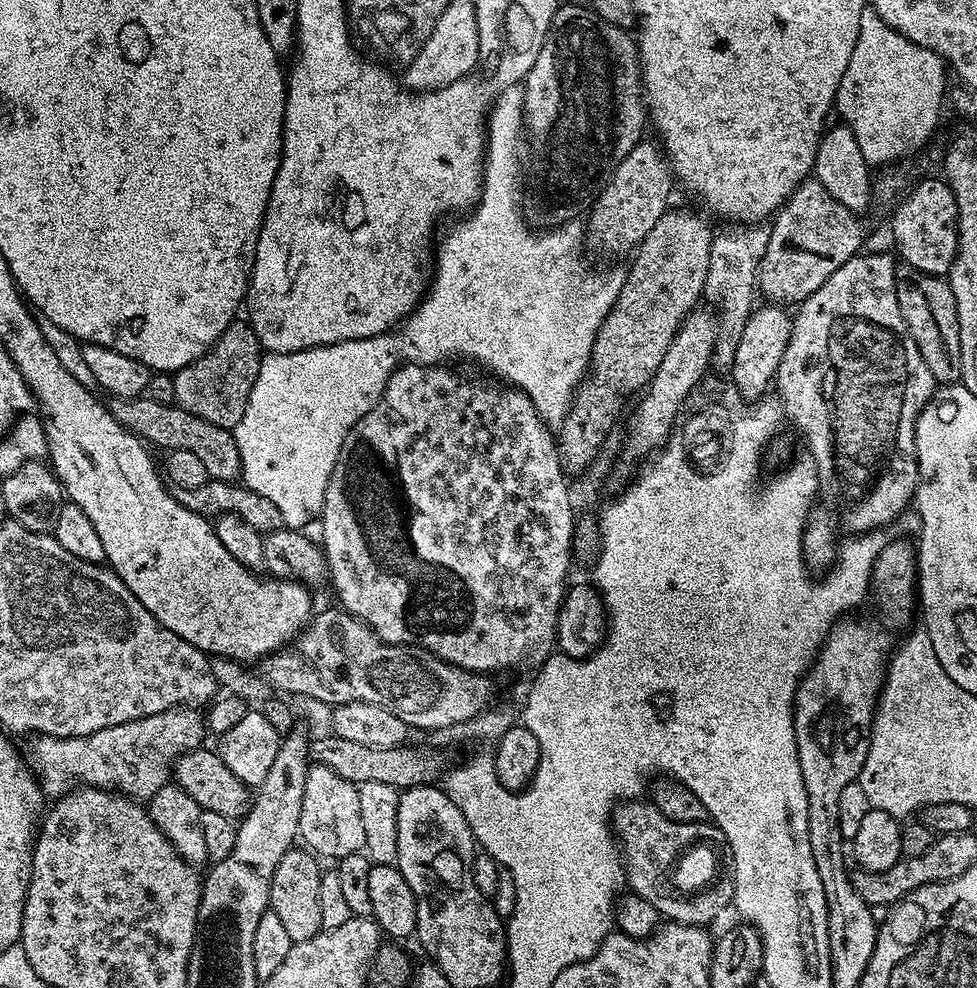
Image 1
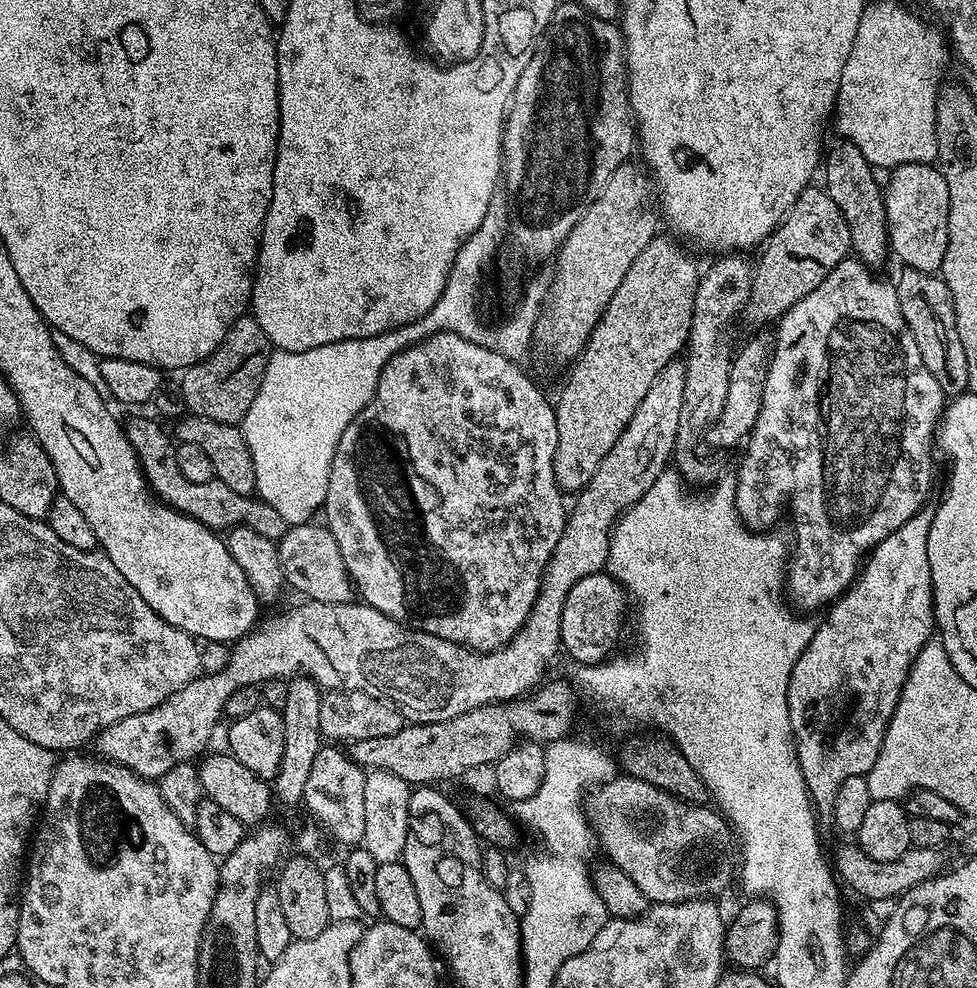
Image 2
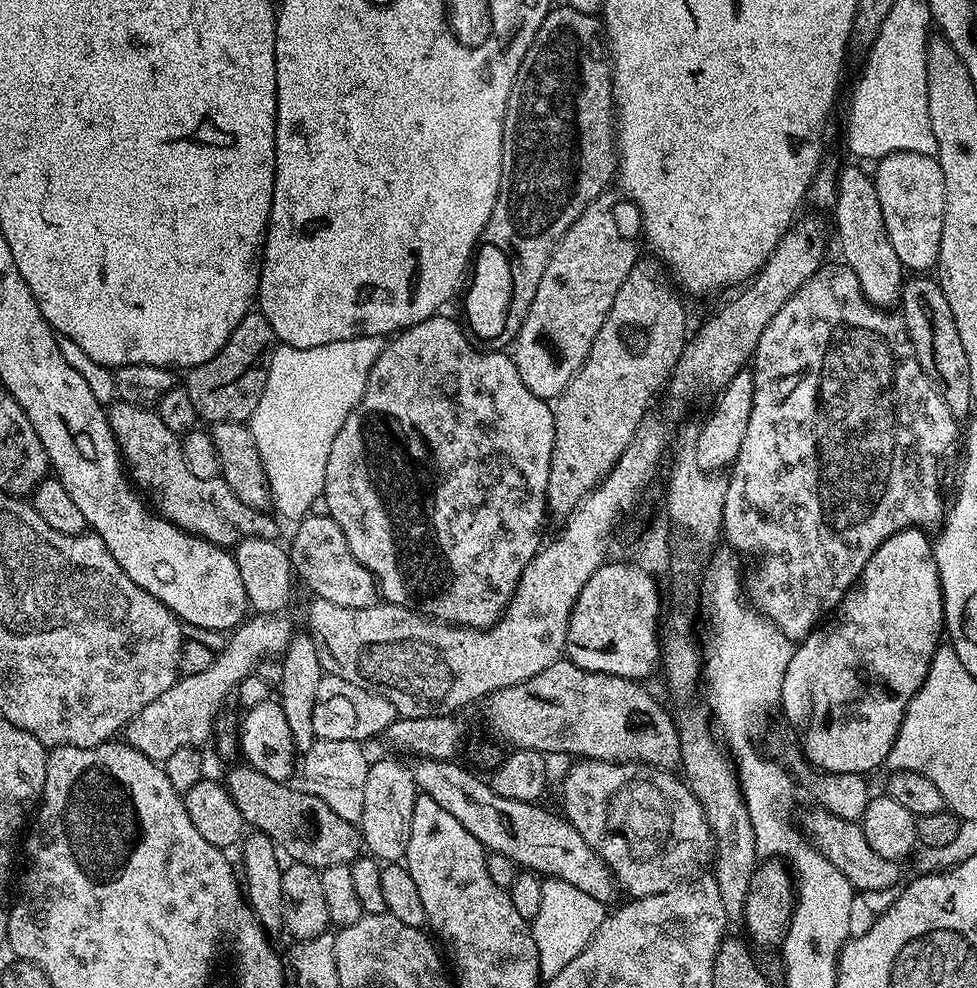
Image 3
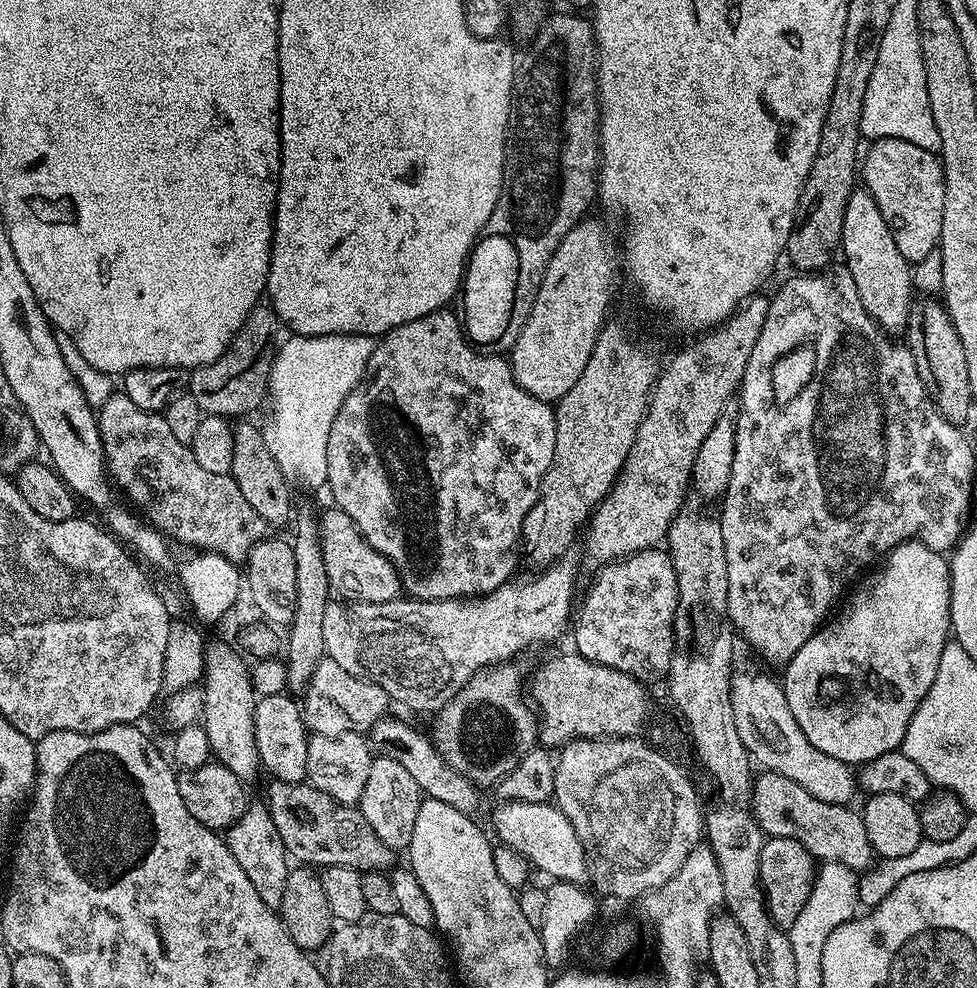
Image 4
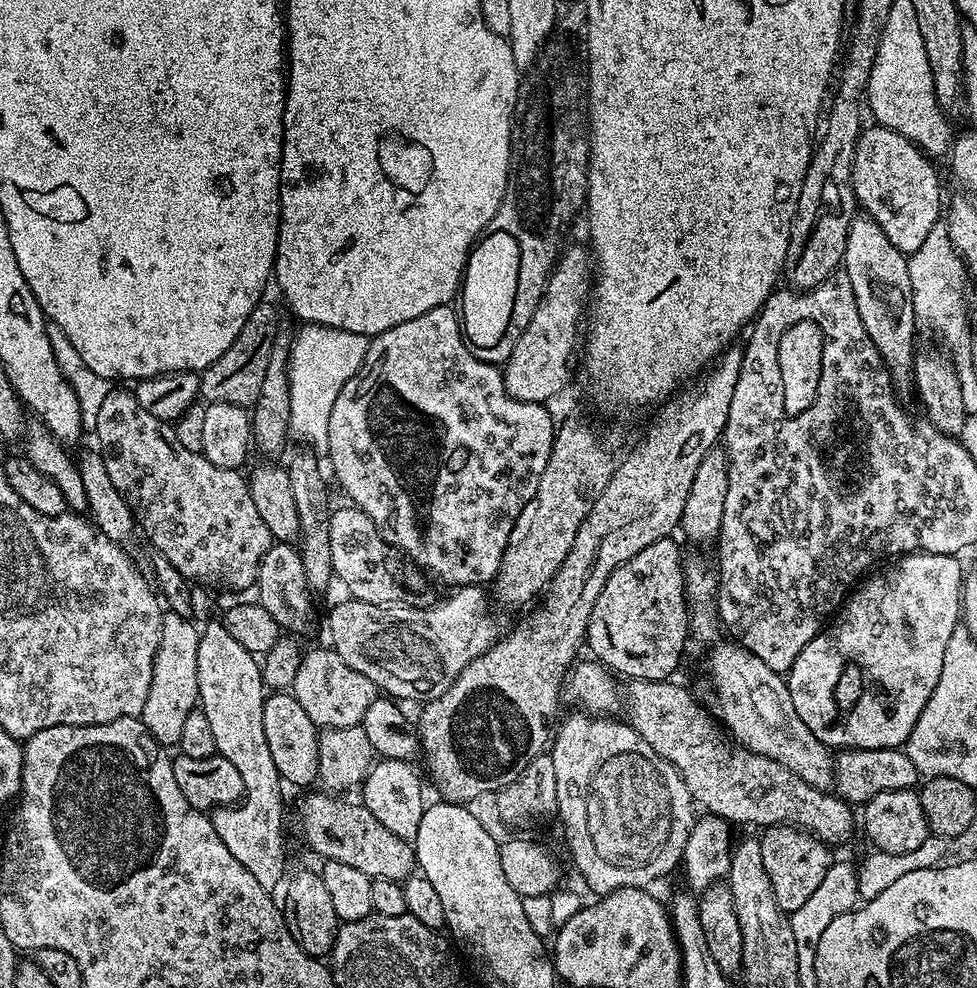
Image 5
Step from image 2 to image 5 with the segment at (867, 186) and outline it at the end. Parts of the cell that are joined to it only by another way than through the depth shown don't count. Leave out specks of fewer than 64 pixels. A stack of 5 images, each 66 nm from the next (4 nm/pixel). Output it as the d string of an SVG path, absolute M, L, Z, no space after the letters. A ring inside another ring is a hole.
M857 214L850 222L842 271L850 278L854 302L858 302L858 318L862 318L866 334L870 334L874 346L884 359L893 385L901 393L911 393L914 388L914 365L918 351L918 321L910 286L908 256L900 252L898 246L894 246L894 242L886 238L886 234L882 234L882 226L878 226L874 218Z

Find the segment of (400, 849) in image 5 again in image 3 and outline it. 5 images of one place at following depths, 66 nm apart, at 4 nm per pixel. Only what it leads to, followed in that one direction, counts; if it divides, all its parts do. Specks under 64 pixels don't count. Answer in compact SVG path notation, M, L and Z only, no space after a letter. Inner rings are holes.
M247 766L230 769L228 780L226 779L228 792L232 796L232 801L238 806L245 825L251 826L257 833L267 835L284 856L285 854L289 856L287 858L289 861L305 864L317 870L329 868L335 864L351 865L362 852L359 827L338 818L338 814L334 814L334 810L330 810L330 806L326 806L322 798L303 791L299 787L291 788L292 786L288 782L274 782L274 778L266 778L266 774Z

